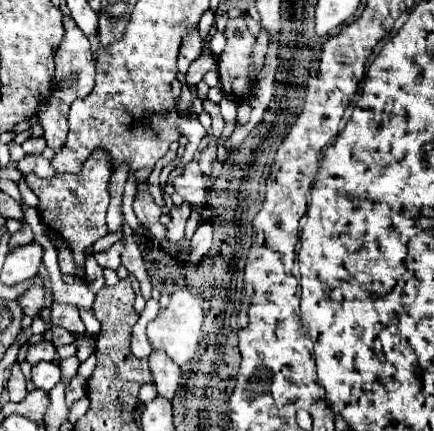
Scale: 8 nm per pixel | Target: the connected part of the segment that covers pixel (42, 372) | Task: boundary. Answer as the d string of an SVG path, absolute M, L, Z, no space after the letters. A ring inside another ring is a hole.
M41 361L33 367L33 383L37 389L43 389L43 391L51 391L59 379L61 379L61 369L55 365L55 363L47 363L47 361Z

